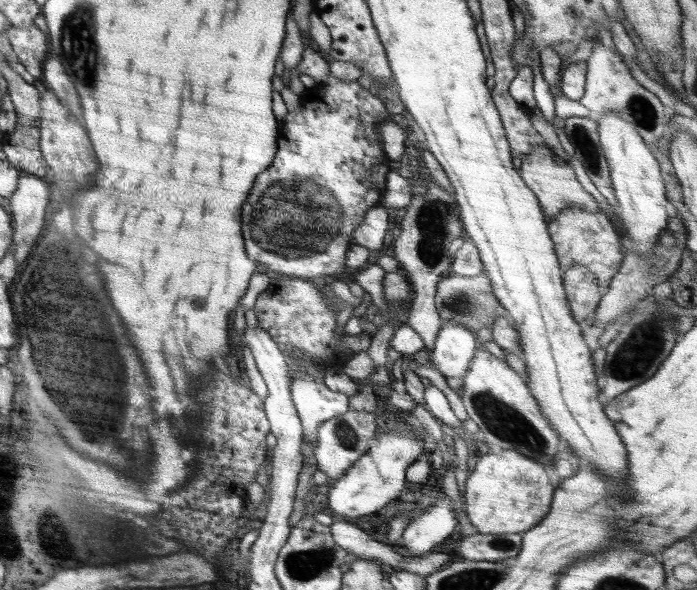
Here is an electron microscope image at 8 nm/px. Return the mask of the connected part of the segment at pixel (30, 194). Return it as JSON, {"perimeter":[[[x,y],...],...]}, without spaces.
{"perimeter":[[[22,175],[16,191],[8,197],[13,219],[14,260],[18,269],[30,256],[46,220],[48,184],[35,175]]]}

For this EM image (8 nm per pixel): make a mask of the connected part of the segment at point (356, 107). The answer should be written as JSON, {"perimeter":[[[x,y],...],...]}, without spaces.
{"perimeter":[[[332,73],[326,75],[326,81],[315,85],[316,88],[312,92],[302,91],[300,96],[300,107],[296,111],[290,111],[284,116],[284,124],[278,128],[278,152],[272,160],[272,164],[256,176],[252,192],[246,200],[246,204],[242,206],[242,214],[240,214],[240,222],[242,222],[242,232],[244,232],[244,242],[246,242],[246,254],[253,261],[265,264],[270,270],[279,273],[280,276],[288,275],[301,279],[311,279],[313,281],[327,281],[337,277],[346,270],[346,252],[352,244],[352,236],[354,230],[360,226],[366,217],[366,212],[372,207],[377,207],[383,200],[384,191],[387,186],[387,175],[389,172],[390,161],[387,158],[382,143],[382,135],[380,135],[380,124],[392,120],[390,113],[386,109],[385,99],[373,88],[364,89],[358,81],[344,81],[334,77]]]}

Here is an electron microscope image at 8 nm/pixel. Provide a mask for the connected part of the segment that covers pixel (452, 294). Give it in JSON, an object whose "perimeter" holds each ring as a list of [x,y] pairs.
{"perimeter":[[[485,271],[475,277],[449,273],[438,281],[435,295],[436,310],[444,320],[450,319],[473,332],[480,331],[482,327],[492,328],[494,319],[506,316],[507,311],[495,300],[491,285]]]}

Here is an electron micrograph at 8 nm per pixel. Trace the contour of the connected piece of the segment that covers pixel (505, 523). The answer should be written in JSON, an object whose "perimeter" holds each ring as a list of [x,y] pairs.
{"perimeter":[[[496,450],[478,456],[475,467],[469,473],[464,496],[466,514],[478,533],[523,533],[537,525],[551,508],[554,486],[546,473],[544,463],[536,461],[517,450]]]}

